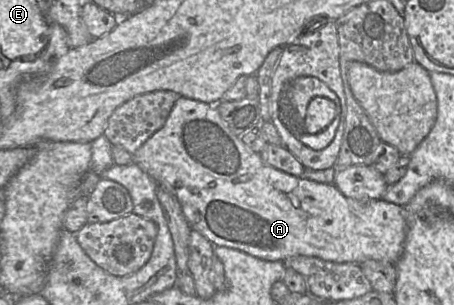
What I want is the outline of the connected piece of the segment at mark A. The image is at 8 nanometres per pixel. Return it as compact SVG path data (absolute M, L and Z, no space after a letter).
M179 97L175 102L164 126L149 137L144 144L133 154L133 163L138 165L160 187L176 197L180 203L182 213L192 229L202 234L213 246L224 246L240 250L244 253L266 261L286 261L295 256L317 257L324 261L335 263L362 264L366 260L377 260L395 264L402 256L407 236L408 222L406 208L382 199L359 201L343 195L333 184L323 184L303 177L287 174L267 165L259 153L253 152L234 134L222 120L217 108L186 97Z

